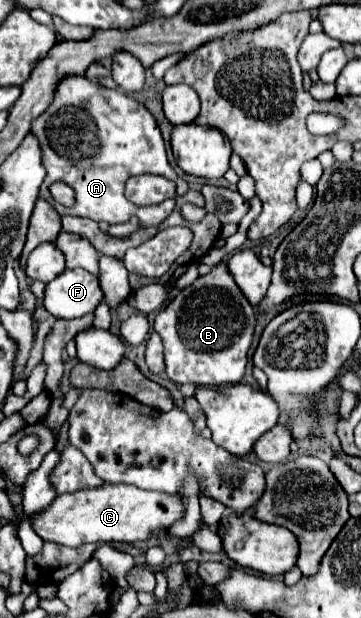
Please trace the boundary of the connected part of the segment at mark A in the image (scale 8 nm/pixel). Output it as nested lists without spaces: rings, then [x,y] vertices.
[[[70,76],[60,82],[56,90],[56,100],[52,106],[32,122],[32,132],[36,132],[46,166],[46,180],[40,188],[40,196],[54,204],[50,194],[52,182],[68,184],[74,194],[74,206],[54,206],[60,216],[74,214],[92,218],[96,222],[104,220],[108,224],[126,224],[132,216],[140,220],[140,226],[162,224],[176,206],[176,200],[164,200],[158,206],[138,208],[124,196],[124,182],[136,174],[160,174],[176,182],[176,194],[184,196],[188,184],[174,172],[168,164],[164,140],[160,128],[144,104],[136,102],[124,92],[104,88],[90,82],[86,76]]]

